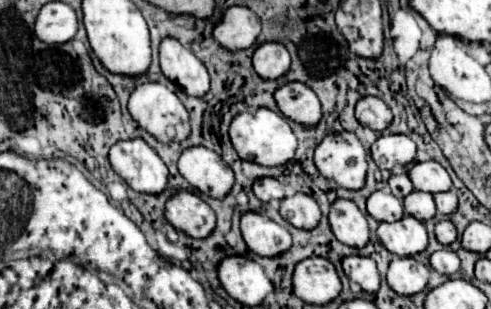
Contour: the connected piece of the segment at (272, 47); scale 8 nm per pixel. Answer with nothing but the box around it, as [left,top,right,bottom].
[254,42,290,80]

